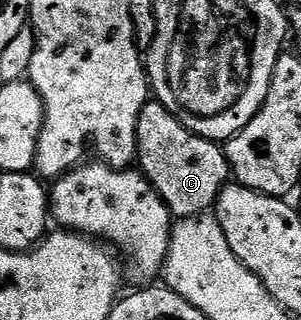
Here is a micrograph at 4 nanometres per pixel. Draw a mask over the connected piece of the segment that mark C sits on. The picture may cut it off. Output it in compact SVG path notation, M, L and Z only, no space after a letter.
M149 100L141 108L135 144L138 169L176 219L210 211L216 195L228 185L229 167L224 147L185 128L157 100Z

